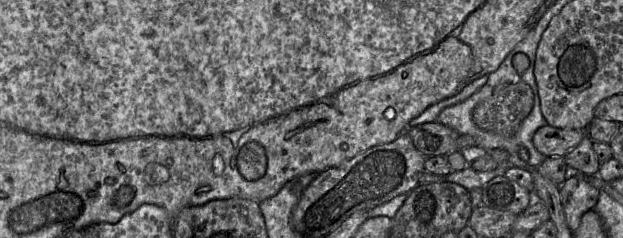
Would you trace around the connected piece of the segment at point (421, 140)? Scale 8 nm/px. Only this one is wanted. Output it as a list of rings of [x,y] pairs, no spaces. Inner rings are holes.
[[[435,121],[408,127],[406,133],[425,157],[447,156],[453,153],[457,150],[460,136],[455,130]]]

